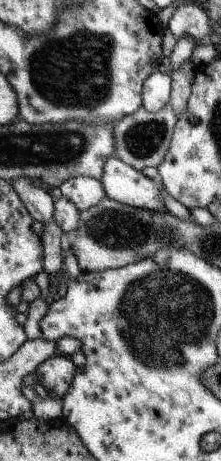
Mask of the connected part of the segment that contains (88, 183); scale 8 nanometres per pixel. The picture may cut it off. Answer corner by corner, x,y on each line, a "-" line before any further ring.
70,177
57,187
61,196
65,200
69,200
77,211
92,208
106,198
100,180
90,177

